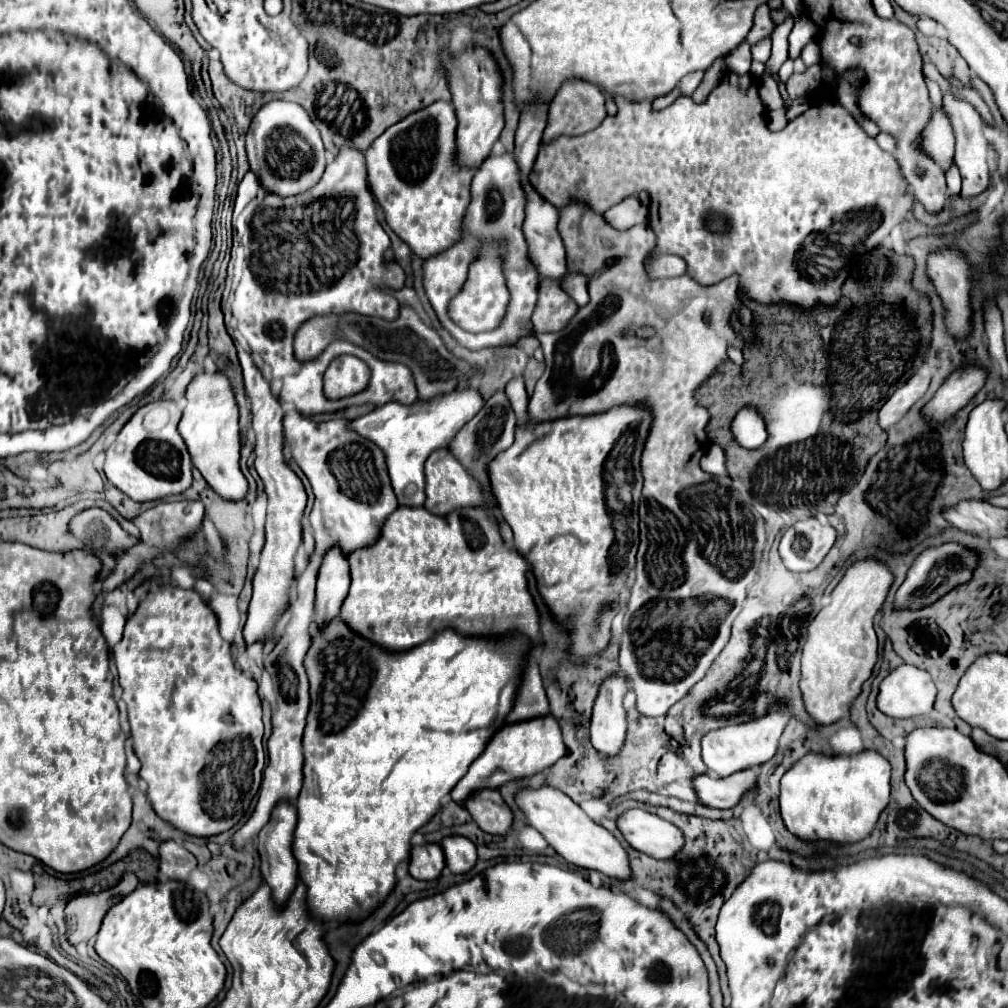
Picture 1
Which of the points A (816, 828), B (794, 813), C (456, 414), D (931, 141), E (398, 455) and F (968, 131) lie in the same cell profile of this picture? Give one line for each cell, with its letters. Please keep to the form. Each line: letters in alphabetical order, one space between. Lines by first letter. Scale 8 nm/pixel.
A B
C E
D
F

